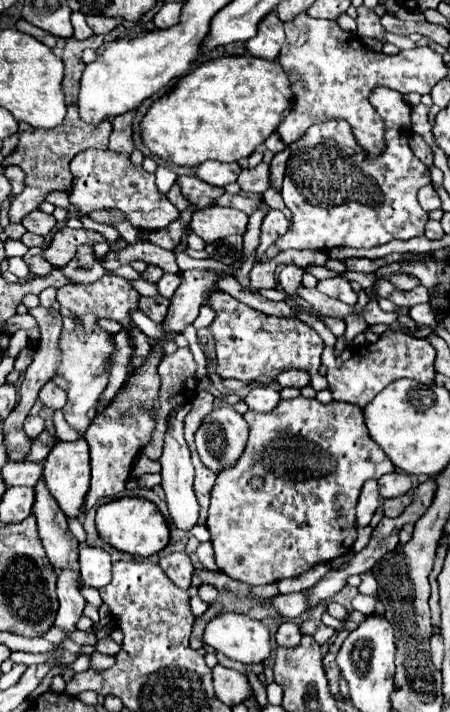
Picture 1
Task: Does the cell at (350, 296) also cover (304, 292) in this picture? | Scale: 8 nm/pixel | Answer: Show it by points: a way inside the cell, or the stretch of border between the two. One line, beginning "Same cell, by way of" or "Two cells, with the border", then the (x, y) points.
Two cells, with the border (316, 288), (320, 293), (328, 295), (328, 297), (339, 299), (342, 303), (353, 306)

